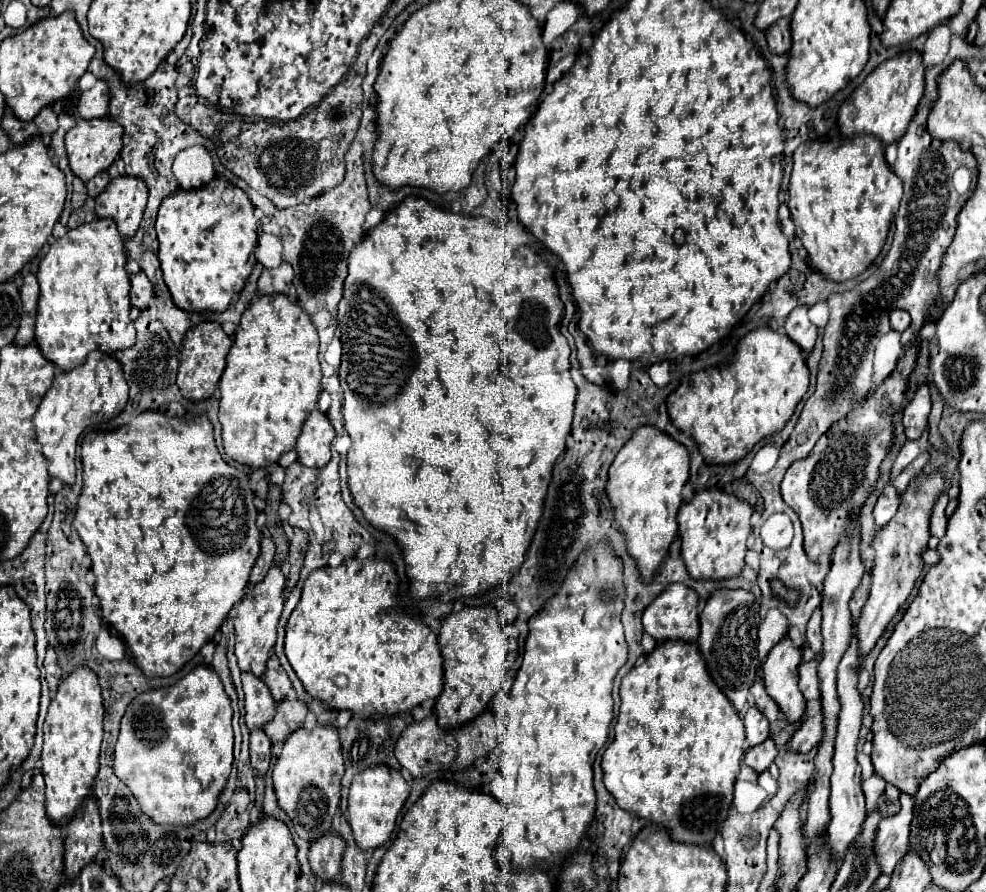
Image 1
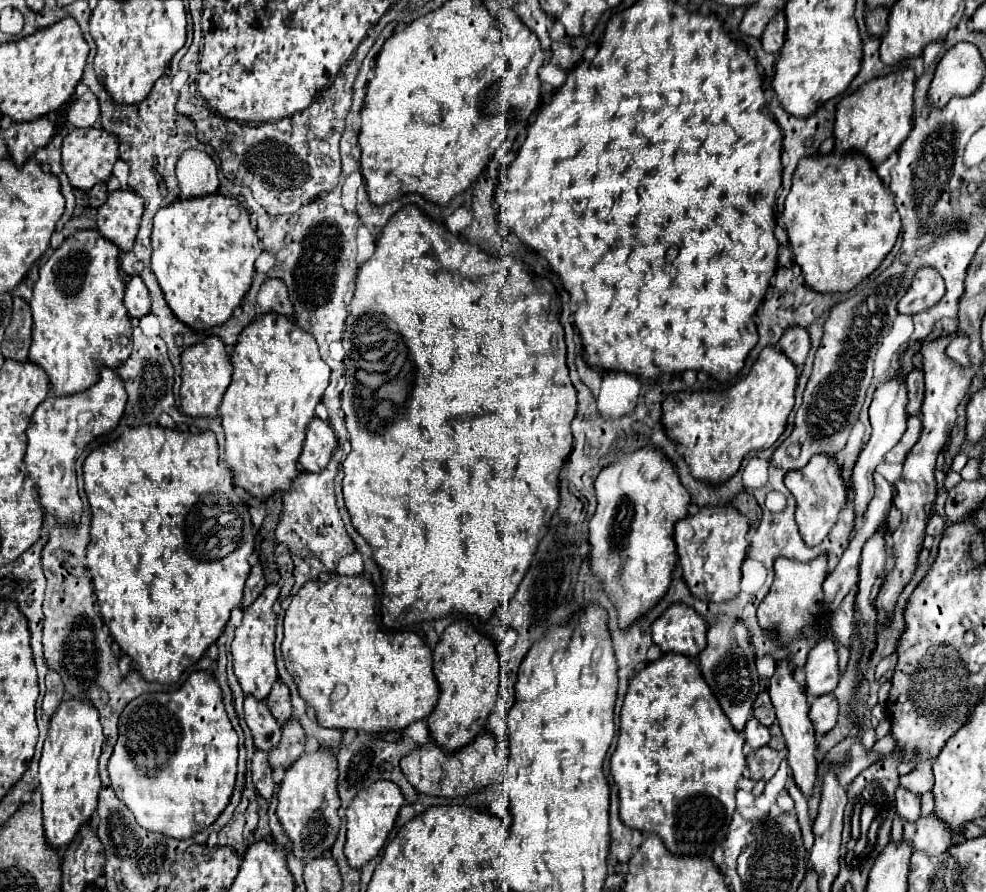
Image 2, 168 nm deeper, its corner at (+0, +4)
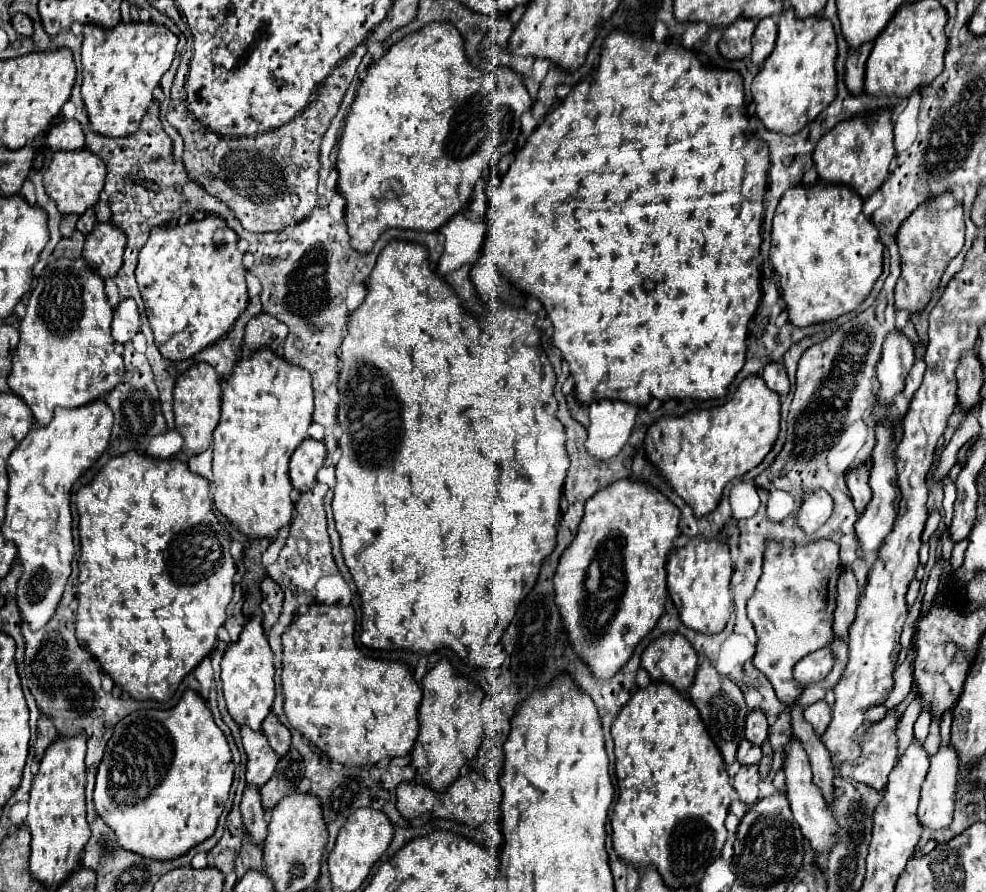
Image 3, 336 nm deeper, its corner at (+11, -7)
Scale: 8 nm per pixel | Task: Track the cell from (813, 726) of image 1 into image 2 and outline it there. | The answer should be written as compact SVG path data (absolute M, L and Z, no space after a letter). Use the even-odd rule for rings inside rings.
M825 694L813 700L809 718L815 726L815 734L821 738L825 736L835 724L837 724L837 714L839 714L839 704L833 694Z

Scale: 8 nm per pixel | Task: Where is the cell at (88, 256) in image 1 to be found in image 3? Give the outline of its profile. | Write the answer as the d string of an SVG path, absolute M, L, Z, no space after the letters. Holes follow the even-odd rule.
M82 257L54 259L36 279L36 287L32 289L26 305L26 315L20 321L20 343L16 347L16 363L12 365L8 385L26 401L40 425L52 421L54 407L82 407L104 397L106 391L118 385L124 373L124 361L116 353L110 333L112 313L114 309L104 293L104 279L98 271L94 271L94 267L86 265L86 259Z

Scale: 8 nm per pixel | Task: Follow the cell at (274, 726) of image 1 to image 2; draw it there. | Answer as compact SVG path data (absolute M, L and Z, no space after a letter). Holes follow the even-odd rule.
M289 720L289 726L283 726L283 738L281 738L281 746L277 746L277 750L273 750L273 754L269 754L269 764L271 768L289 768L289 764L293 760L297 760L301 754L305 752L305 732L299 726L297 720Z

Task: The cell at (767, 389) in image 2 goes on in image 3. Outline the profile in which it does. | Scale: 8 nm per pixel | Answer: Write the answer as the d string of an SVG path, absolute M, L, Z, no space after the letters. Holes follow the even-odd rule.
M746 377L734 397L712 409L698 409L682 417L662 417L650 425L644 449L652 465L670 481L674 491L698 517L716 509L728 481L754 469L772 449L778 437L780 397L768 389L762 377Z

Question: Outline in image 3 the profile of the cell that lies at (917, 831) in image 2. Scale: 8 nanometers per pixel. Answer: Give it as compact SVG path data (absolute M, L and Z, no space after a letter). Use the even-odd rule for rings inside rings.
M946 745L930 759L930 769L922 785L922 799L918 807L918 821L922 821L922 829L936 831L952 823L956 787L958 757L952 745Z

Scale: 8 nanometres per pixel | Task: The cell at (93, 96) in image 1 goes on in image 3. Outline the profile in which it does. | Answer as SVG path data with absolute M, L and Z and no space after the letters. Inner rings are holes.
M64 119L48 131L48 145L54 151L76 151L84 147L84 131L76 119Z

